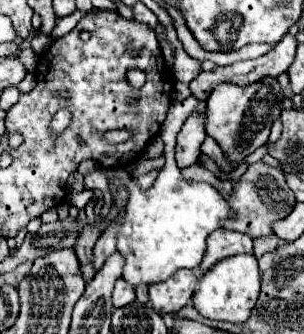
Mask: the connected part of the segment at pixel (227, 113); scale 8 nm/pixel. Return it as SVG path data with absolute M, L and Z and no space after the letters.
M261 78L249 86L237 86L231 82L223 82L213 88L207 100L207 124L205 130L209 136L217 140L223 148L225 156L231 162L243 160L247 154L255 152L269 138L269 130L273 122L281 116L281 104L285 96L277 78Z

